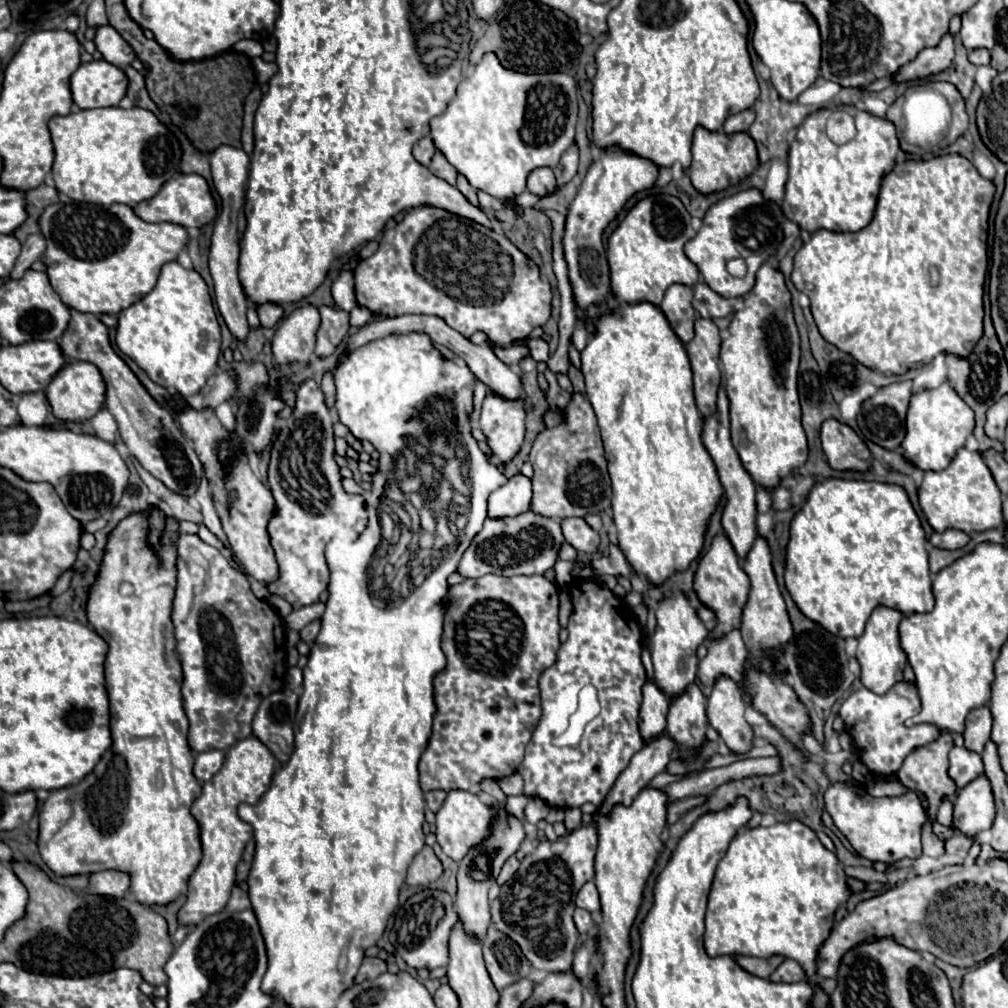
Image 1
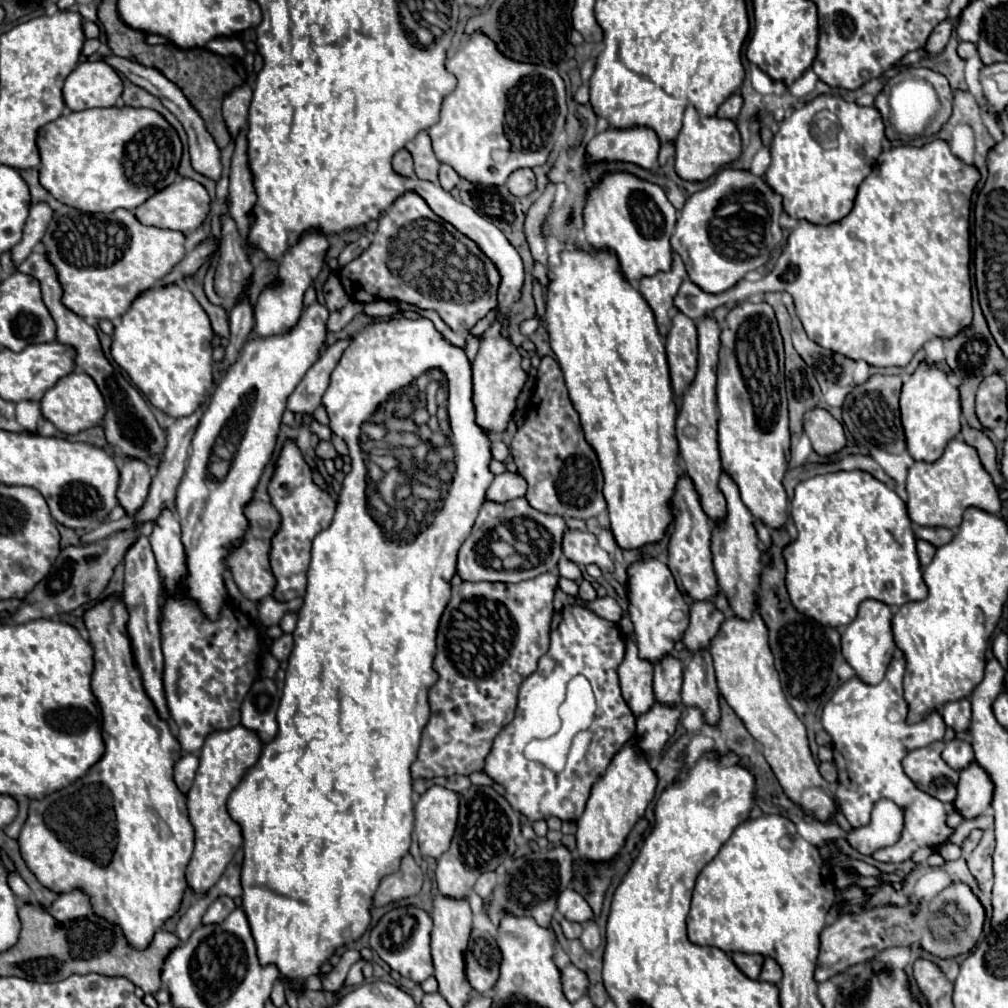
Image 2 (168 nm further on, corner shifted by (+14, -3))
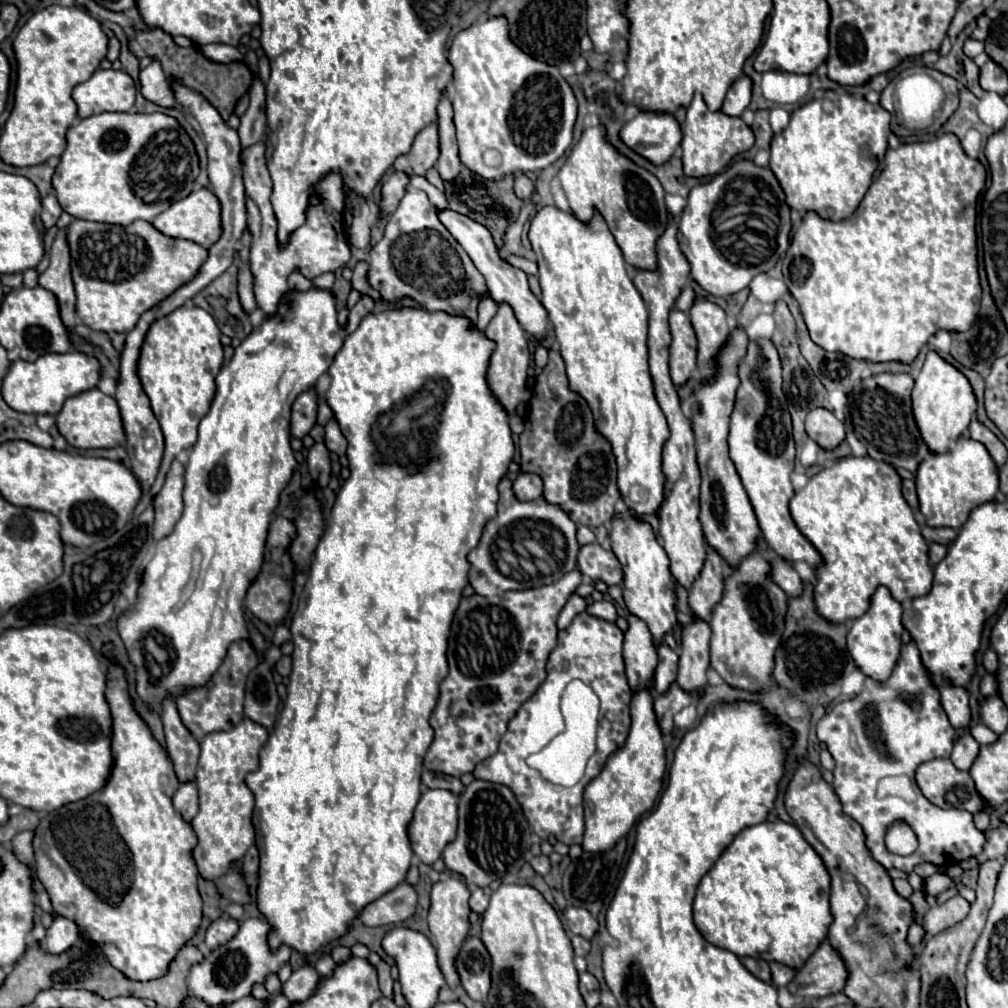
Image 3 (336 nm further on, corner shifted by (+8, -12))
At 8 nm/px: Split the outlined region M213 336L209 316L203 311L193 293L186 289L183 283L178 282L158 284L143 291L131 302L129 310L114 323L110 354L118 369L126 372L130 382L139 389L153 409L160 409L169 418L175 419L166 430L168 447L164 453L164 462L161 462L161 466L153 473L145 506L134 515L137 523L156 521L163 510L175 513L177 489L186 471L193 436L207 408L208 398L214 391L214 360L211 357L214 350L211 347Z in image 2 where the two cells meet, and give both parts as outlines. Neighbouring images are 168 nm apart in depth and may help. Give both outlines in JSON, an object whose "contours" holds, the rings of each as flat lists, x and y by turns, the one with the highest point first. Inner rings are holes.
{"contours":[[[183,283,158,284,140,293,131,302,129,310,115,321,110,354,118,369,126,372,130,382,139,389,153,409,160,409,169,418,177,419,192,415,201,404,208,402,214,391,214,360,211,357,214,350,211,347,213,336,209,316]],[[207,403,201,404,192,415,178,417,168,426,169,428,166,430,168,447,164,453,164,462,161,462,161,466,153,473,149,496,147,496,145,506,139,513,137,513,137,515,134,515,137,523,149,522,149,520,156,521,163,510,170,510,175,513,177,489,182,481,184,472,186,471,186,464,190,455,193,436,195,436,196,429,201,421,201,416,204,415,206,408]]]}

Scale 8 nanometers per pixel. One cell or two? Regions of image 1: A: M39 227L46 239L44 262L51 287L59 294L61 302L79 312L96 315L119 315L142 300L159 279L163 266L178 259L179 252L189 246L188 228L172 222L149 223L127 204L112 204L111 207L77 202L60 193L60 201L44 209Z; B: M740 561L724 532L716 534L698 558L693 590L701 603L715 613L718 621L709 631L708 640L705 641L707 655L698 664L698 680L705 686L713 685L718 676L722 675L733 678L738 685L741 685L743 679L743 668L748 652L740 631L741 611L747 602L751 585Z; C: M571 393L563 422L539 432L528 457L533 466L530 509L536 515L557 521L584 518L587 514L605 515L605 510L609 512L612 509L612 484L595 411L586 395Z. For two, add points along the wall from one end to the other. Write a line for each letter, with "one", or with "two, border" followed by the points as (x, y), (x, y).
A: one
B: two, border (739, 629), (733, 628), (719, 636), (708, 639)
C: one

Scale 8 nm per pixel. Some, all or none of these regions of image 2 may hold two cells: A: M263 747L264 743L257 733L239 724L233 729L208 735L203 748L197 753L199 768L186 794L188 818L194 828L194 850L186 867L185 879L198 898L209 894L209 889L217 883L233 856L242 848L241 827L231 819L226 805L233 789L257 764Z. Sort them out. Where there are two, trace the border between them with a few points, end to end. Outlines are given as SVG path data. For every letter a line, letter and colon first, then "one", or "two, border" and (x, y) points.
A: one

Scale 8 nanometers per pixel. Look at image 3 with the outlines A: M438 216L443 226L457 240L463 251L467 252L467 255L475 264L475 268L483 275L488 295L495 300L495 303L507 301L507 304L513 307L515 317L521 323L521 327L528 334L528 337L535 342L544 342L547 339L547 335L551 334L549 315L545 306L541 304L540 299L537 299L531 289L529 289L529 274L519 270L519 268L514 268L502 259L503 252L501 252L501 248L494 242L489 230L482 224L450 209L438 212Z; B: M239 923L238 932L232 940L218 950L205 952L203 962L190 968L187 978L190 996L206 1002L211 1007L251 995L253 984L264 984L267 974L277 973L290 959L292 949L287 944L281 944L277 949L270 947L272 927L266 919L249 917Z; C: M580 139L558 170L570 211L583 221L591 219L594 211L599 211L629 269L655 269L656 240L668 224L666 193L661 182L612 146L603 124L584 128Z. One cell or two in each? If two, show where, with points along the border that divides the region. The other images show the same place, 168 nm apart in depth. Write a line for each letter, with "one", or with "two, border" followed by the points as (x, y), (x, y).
A: one
B: one
C: one

